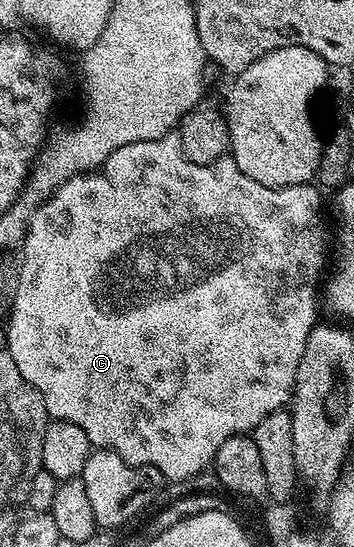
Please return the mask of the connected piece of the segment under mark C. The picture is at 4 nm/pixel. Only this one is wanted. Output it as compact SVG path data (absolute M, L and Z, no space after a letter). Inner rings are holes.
M176 130L170 131L162 138L150 142L130 142L130 146L122 146L118 150L114 150L114 154L110 154L110 158L106 158L104 165L96 169L96 171L85 172L82 176L70 178L61 188L57 188L28 219L28 231L25 232L22 241L22 256L30 256L32 266L36 266L32 270L38 272L38 280L42 278L44 284L46 284L46 272L48 272L50 294L74 296L76 298L76 302L74 302L76 304L76 328L74 328L76 334L74 334L74 344L72 344L74 366L76 366L72 372L76 372L76 374L74 376L28 376L26 378L26 382L42 398L49 417L52 420L74 422L74 426L79 426L86 433L86 438L90 438L93 449L117 452L126 463L134 466L150 466L163 474L165 481L172 482L172 480L188 480L191 476L198 475L207 464L209 467L215 461L218 446L222 446L222 442L226 442L226 438L251 433L252 429L258 426L258 422L262 422L262 418L266 418L266 414L281 411L292 399L292 387L294 386L295 374L298 371L298 364L302 359L303 351L306 350L306 342L310 338L310 332L318 323L316 300L318 304L318 285L321 283L320 271L324 268L324 220L320 217L320 195L322 195L321 189L312 182L299 184L298 186L286 186L285 188L262 186L262 182L254 182L254 178L246 178L246 174L242 174L242 170L238 170L238 166L232 161L231 155L215 160L212 164L190 162L184 157L180 134ZM112 284L116 287L116 308L103 308L96 301L96 296L110 291Z

